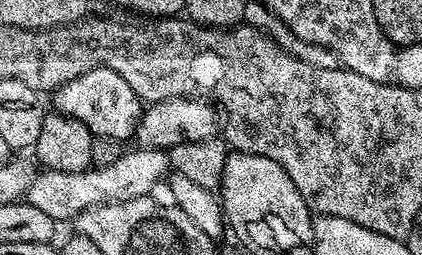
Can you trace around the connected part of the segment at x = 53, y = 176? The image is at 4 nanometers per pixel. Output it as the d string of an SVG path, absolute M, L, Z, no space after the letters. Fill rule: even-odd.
M160 148L126 150L113 166L90 168L81 172L44 170L36 174L27 189L26 202L40 209L54 222L74 220L81 212L106 203L123 202L148 196L154 185L162 182L170 170L170 158Z

